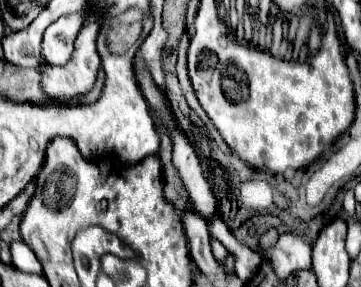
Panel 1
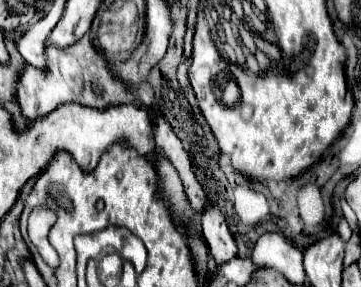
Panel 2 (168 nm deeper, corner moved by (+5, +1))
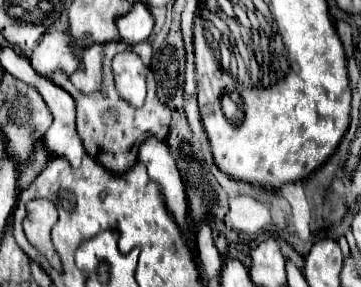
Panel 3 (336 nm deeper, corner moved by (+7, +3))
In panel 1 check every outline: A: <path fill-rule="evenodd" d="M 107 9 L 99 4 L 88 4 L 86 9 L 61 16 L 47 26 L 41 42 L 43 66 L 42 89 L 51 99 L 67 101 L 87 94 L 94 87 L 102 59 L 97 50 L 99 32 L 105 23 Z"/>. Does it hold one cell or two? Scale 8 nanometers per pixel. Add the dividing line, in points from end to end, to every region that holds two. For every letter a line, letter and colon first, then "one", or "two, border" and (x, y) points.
A: two, border (84, 10), (83, 21), (74, 38), (74, 48), (69, 62), (58, 66), (44, 64)

